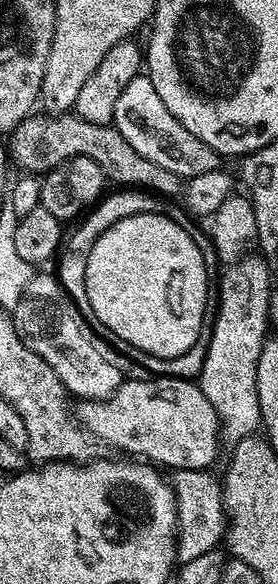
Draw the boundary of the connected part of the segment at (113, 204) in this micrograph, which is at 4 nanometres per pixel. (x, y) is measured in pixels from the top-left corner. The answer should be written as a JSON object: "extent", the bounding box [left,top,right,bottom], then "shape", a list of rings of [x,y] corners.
{"extent":[57,187,217,379],"shape":[[[119,187],[114,191],[116,193],[108,192],[106,195],[100,197],[99,200],[87,210],[82,220],[74,226],[76,229],[73,230],[72,233],[70,230],[69,236],[62,242],[61,248],[57,254],[57,262],[59,261],[57,280],[63,284],[63,290],[73,299],[77,311],[81,311],[81,315],[86,319],[85,324],[88,330],[90,330],[100,342],[111,346],[112,349],[117,350],[117,352],[126,354],[129,359],[135,360],[143,367],[147,367],[154,376],[185,377],[188,379],[198,378],[201,367],[203,366],[203,360],[207,354],[207,348],[209,347],[209,339],[211,338],[210,328],[200,328],[198,343],[192,346],[183,357],[149,357],[145,351],[141,351],[141,347],[128,345],[125,339],[113,335],[113,331],[109,331],[109,327],[105,327],[105,323],[101,323],[101,319],[91,316],[89,295],[85,295],[85,263],[89,263],[89,251],[93,251],[93,243],[97,243],[97,239],[101,239],[101,235],[105,231],[109,231],[109,227],[113,227],[113,223],[121,223],[121,219],[129,219],[129,215],[160,213],[169,219],[177,221],[181,227],[185,227],[185,231],[189,234],[189,239],[193,239],[193,244],[197,247],[197,251],[201,251],[201,259],[205,259],[205,267],[208,271],[214,270],[215,265],[217,265],[215,247],[211,244],[210,236],[208,236],[204,230],[202,233],[202,231],[194,225],[196,222],[192,220],[190,216],[187,216],[188,218],[183,217],[184,210],[182,208],[179,210],[177,206],[171,205],[175,203],[172,203],[170,200],[164,199],[162,196],[156,195],[150,191],[144,191],[134,187]]]}

